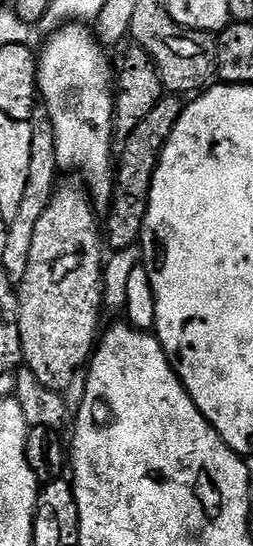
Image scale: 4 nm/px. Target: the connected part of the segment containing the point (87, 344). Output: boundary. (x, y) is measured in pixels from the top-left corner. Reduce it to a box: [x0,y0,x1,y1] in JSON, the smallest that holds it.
[17,185,104,392]

